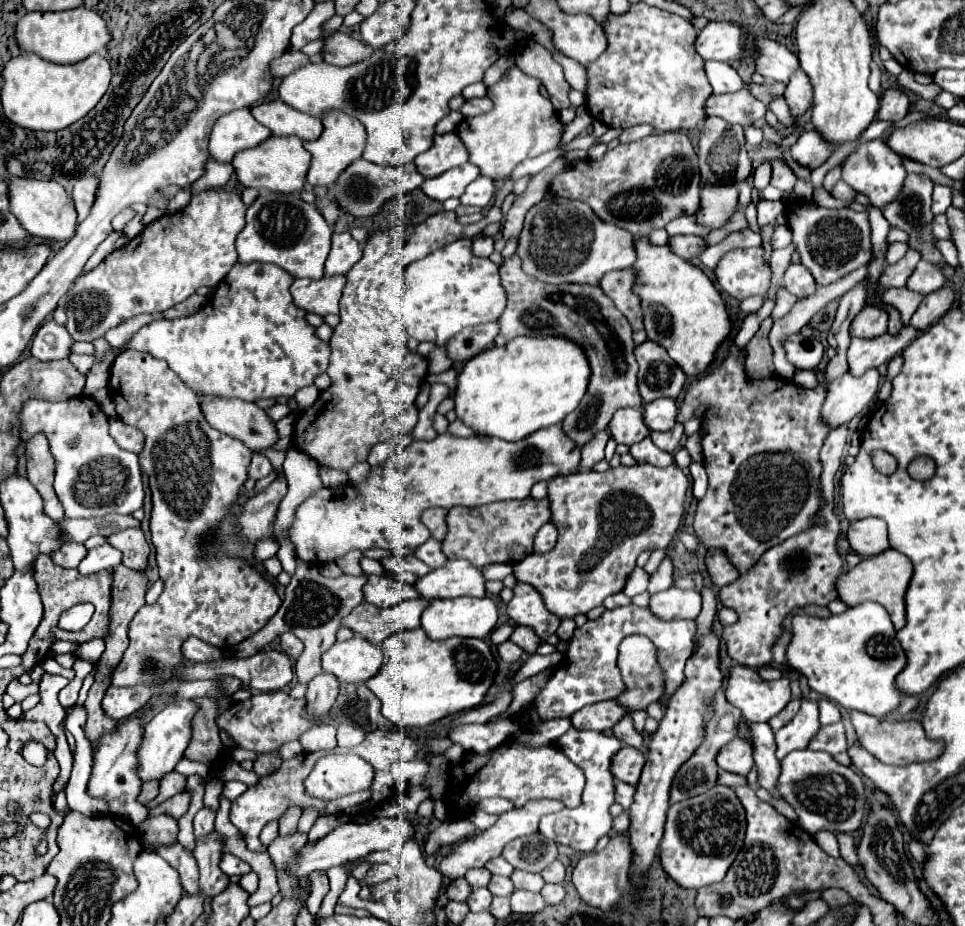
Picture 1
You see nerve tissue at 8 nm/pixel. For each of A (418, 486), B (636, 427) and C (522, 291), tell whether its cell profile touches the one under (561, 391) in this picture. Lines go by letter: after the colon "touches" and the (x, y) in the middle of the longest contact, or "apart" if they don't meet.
A: touches (518, 439)
B: apart
C: touches (573, 341)

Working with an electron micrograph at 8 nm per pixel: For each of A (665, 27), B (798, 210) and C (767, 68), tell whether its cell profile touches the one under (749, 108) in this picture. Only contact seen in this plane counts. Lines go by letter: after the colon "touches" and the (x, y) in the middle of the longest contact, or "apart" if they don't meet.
A: touches (705, 104)
B: apart
C: apart

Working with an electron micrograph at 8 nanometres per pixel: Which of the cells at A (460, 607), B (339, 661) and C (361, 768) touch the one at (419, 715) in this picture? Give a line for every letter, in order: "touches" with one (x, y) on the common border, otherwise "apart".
A: touches (450, 637)
B: touches (381, 664)
C: apart

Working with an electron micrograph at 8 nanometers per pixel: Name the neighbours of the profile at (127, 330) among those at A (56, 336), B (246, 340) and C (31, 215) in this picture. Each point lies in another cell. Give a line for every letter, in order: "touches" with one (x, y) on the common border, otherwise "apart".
A: apart
B: touches (139, 329)
C: apart

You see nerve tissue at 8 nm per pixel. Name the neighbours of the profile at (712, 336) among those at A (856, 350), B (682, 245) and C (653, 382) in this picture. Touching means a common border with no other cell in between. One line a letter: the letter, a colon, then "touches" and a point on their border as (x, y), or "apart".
A: apart
B: touches (676, 253)
C: touches (669, 356)

